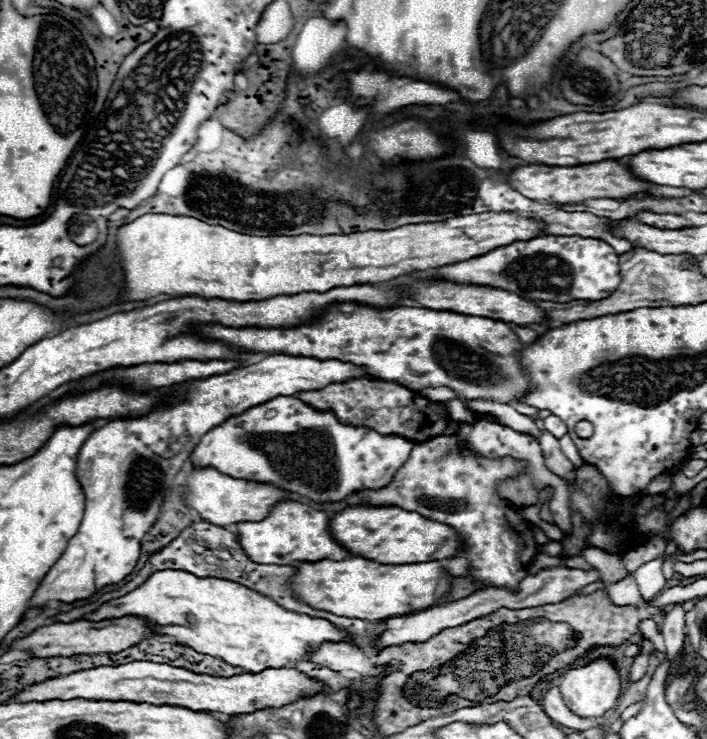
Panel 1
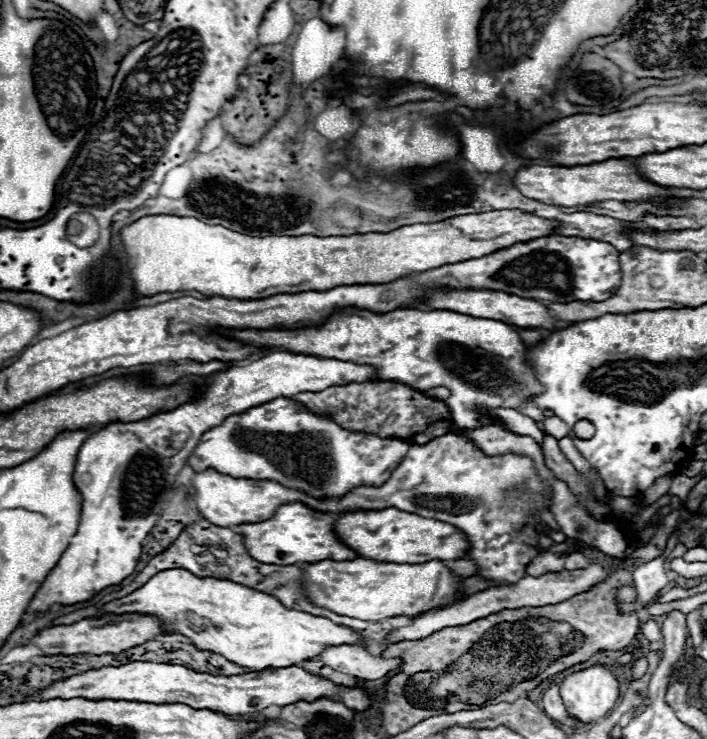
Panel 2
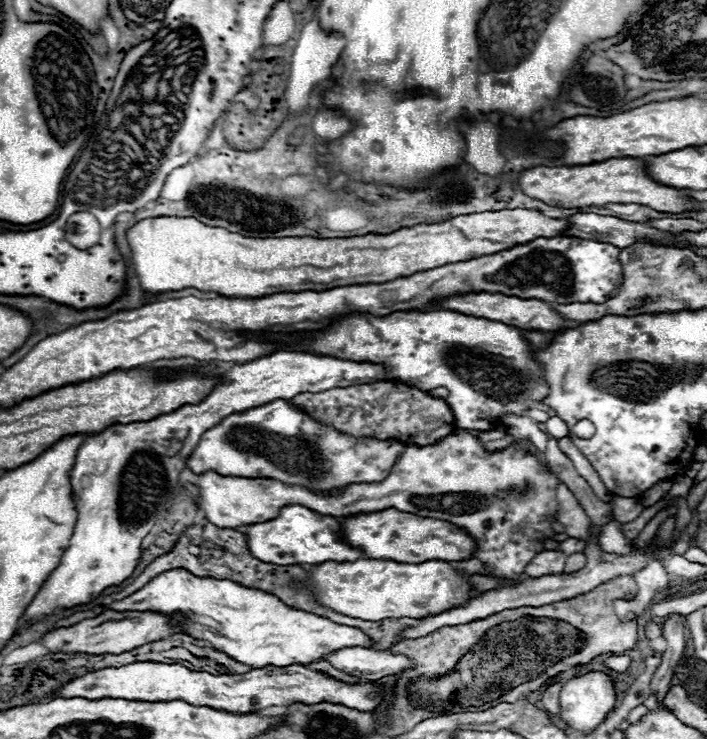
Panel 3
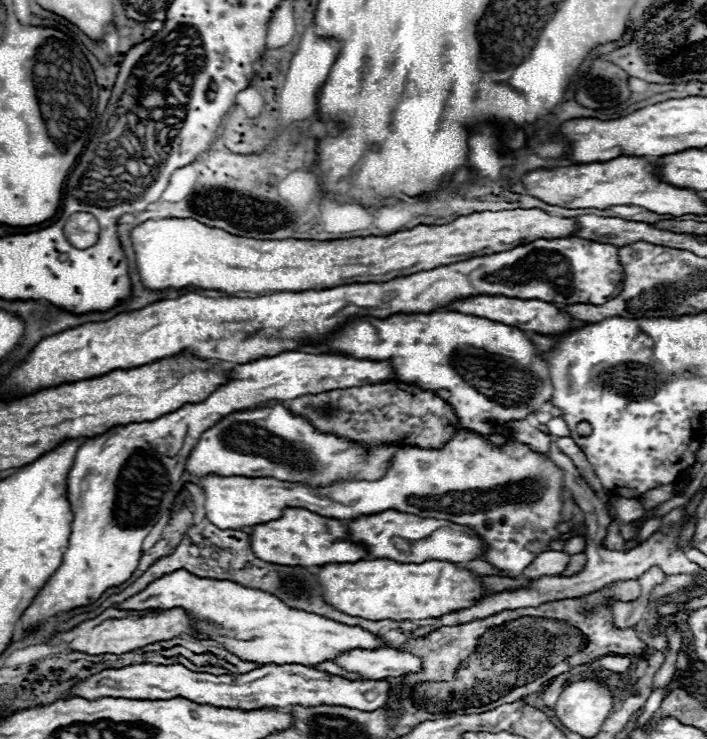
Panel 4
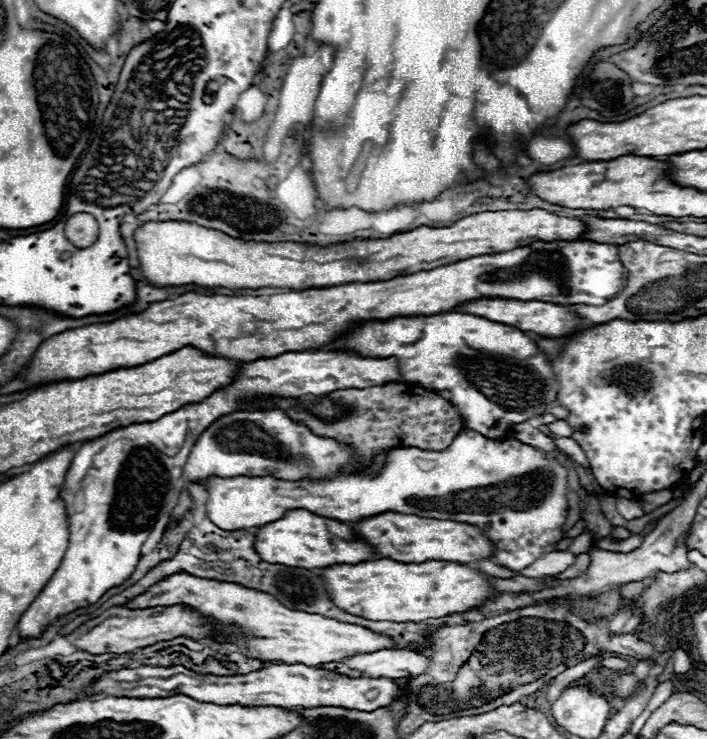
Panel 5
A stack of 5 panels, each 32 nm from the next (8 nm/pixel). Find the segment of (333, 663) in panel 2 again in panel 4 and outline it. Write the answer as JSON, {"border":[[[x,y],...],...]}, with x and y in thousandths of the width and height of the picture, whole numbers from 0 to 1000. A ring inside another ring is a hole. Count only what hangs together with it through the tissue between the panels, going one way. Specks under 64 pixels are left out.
{"border":[[[557,877],[537,880],[495,880],[470,893],[475,901],[495,909],[509,909],[518,920],[537,920],[549,915],[571,915],[583,907],[594,907],[594,893],[577,882],[560,882]]]}

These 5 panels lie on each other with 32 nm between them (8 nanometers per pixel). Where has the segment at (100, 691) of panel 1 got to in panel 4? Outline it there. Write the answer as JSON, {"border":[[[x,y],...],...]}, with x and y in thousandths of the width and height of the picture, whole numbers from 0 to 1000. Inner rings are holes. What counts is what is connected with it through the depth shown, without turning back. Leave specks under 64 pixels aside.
{"border":[[[187,899],[175,904],[153,904],[139,912],[113,920],[99,931],[102,942],[113,945],[209,945],[209,947],[238,947],[238,945],[263,945],[277,953],[297,953],[306,958],[337,958],[337,961],[365,961],[382,955],[450,955],[450,953],[472,953],[489,955],[512,963],[526,963],[549,947],[552,926],[543,920],[487,920],[470,915],[455,907],[444,907],[427,899],[379,899],[362,904],[351,912],[291,912],[272,909],[255,899],[232,901],[232,899]]]}

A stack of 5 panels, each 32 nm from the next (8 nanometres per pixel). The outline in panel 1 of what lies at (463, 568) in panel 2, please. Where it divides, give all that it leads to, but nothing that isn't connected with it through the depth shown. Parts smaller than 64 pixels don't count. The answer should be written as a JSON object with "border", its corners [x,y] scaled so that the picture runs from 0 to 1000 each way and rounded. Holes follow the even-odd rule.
{"border":[[[636,755],[636,758],[628,760],[628,769],[631,769],[631,774],[634,774],[636,779],[653,779],[653,777],[659,777],[659,771],[662,771],[656,755]]]}

